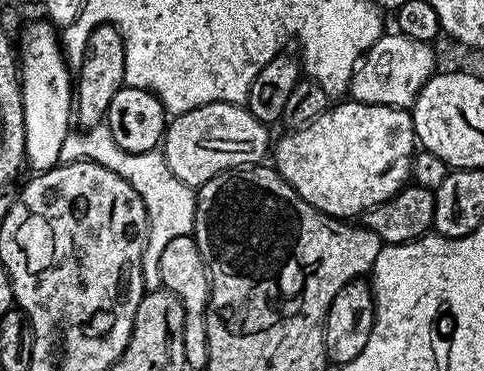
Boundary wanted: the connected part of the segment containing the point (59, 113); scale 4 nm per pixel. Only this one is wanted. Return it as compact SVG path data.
M40 18L23 32L21 48L21 87L23 89L23 125L25 160L31 172L48 172L60 163L58 154L73 128L73 72L69 69L56 29Z

